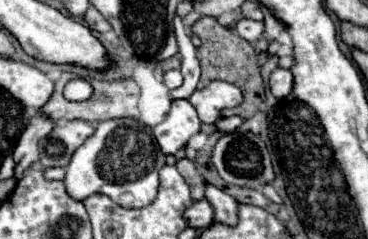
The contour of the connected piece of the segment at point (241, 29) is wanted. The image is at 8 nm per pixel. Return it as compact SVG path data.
M240 19L236 25L236 33L246 41L258 41L264 33L264 25L252 19Z

